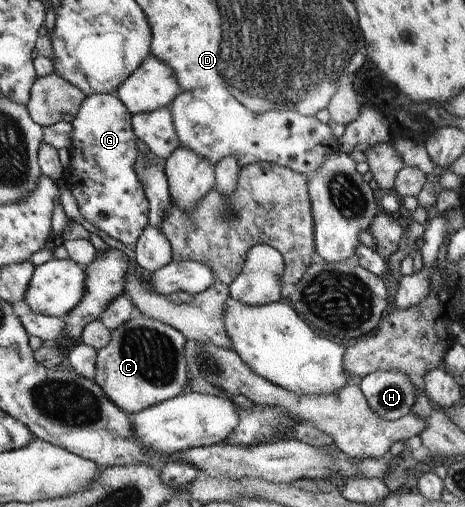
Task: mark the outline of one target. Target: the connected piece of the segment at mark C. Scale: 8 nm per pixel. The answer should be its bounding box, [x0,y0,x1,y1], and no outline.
[94,314,190,415]

